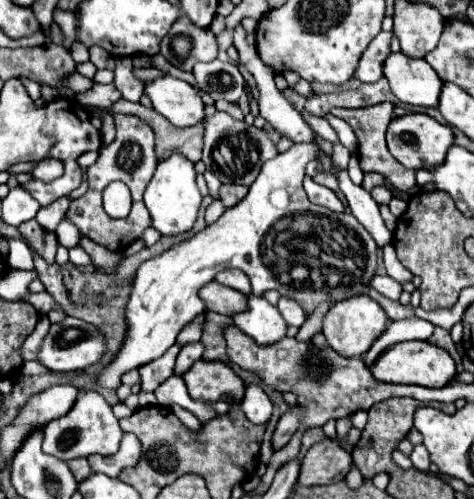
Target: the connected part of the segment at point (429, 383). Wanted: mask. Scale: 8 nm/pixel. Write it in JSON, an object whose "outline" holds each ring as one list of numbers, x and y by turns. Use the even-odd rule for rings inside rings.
{"outline":[[409,340,409,342,397,342,397,344,389,346,385,352,379,354,379,358,371,364,369,370,381,382,419,384,419,386,427,386,427,388,441,388,457,374,455,362,449,356,449,352,431,342,425,342,425,340]]}

